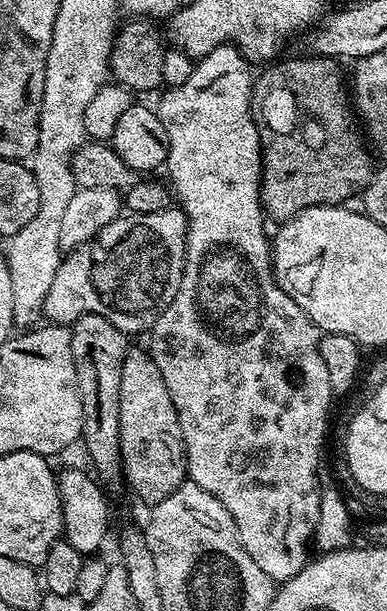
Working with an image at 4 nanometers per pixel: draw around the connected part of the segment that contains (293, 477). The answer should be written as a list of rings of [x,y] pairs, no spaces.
[[[233,44],[217,46],[208,56],[198,57],[192,67],[189,78],[181,82],[181,86],[167,88],[164,96],[157,103],[157,111],[165,126],[167,135],[167,162],[165,172],[171,175],[169,187],[177,201],[178,207],[187,215],[187,269],[199,272],[195,280],[199,284],[219,284],[219,292],[223,292],[223,300],[227,300],[227,292],[235,292],[235,284],[239,284],[239,292],[243,292],[243,300],[237,298],[229,306],[225,302],[207,302],[207,292],[199,292],[195,298],[185,296],[180,288],[169,302],[169,306],[155,319],[149,329],[151,344],[149,351],[153,362],[157,362],[157,370],[161,370],[161,378],[165,378],[165,386],[169,390],[169,398],[173,398],[174,409],[177,410],[178,421],[181,422],[183,445],[187,451],[187,474],[190,483],[201,486],[201,490],[209,490],[235,523],[239,541],[244,550],[265,570],[270,580],[282,582],[293,578],[307,564],[309,553],[307,547],[312,547],[315,539],[315,527],[321,514],[321,494],[323,488],[319,484],[319,455],[323,452],[323,439],[327,436],[327,415],[331,412],[331,387],[329,373],[325,370],[325,362],[321,362],[319,353],[319,327],[281,290],[275,281],[275,272],[271,269],[271,245],[269,232],[263,229],[265,213],[259,203],[259,180],[263,176],[263,148],[259,145],[259,128],[251,110],[251,93],[253,91],[253,76],[250,76],[252,65],[246,56]]]

